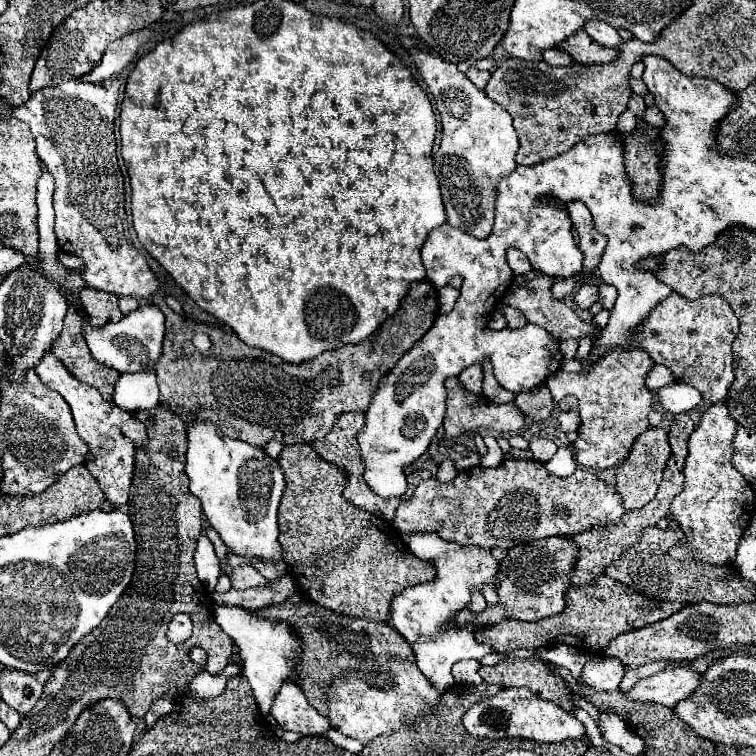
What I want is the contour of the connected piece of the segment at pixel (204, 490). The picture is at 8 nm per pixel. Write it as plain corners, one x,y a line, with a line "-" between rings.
189,422
187,440
189,490
201,500
207,522
219,532
225,546
239,556
279,562
277,508
285,490
285,476
277,460
269,458
263,448
225,436
213,422

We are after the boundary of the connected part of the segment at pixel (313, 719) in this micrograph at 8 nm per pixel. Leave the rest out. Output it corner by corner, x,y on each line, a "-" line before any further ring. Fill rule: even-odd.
293,682
281,686
271,716
277,720
281,730
293,730
303,735
323,734
330,729
328,718
321,716
315,708
309,708
305,694

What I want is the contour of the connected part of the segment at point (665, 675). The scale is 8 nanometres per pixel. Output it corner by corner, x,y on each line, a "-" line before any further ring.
675,666
661,670
645,680
639,680
629,692
627,698
637,702
657,702
667,708
673,708
677,702
689,698
701,682
701,672

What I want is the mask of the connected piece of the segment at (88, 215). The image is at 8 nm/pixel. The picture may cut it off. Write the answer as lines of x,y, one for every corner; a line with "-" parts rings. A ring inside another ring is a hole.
67,80
55,86
47,86
29,96
29,100
15,108
13,114
23,120
37,142
37,154
47,164
55,178
55,234
59,248
63,252
83,258
85,270
83,278
95,290
103,290
115,296
143,296
159,292
159,282
147,266
147,260
131,244
127,224
125,224
125,196
123,196
123,174
115,156
115,106
117,106
117,86
101,84
81,84
81,80

